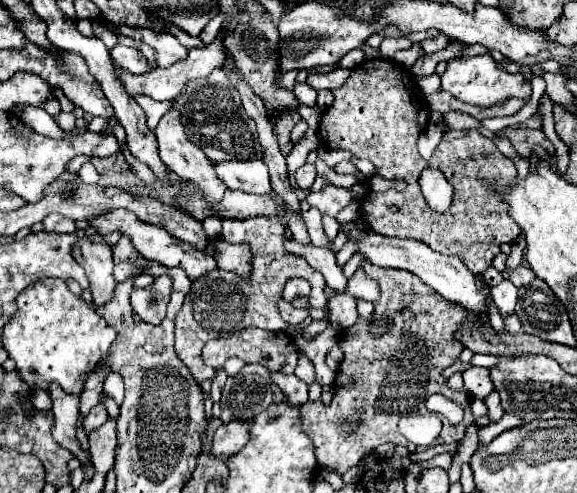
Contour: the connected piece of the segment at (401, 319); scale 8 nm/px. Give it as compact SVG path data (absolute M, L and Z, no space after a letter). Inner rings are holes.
M362 263L364 271L378 281L382 289L382 297L374 303L376 311L372 319L358 317L356 325L348 329L342 337L340 347L344 351L344 361L338 369L334 381L334 397L326 405L322 401L308 403L308 409L302 409L302 429L314 439L314 453L318 463L332 465L340 475L346 473L348 467L356 465L362 455L370 449L376 449L382 443L406 445L416 451L416 445L406 441L406 437L398 431L398 421L402 415L428 415L426 399L434 393L442 393L464 409L464 419L458 425L452 425L444 419L444 431L436 439L436 443L456 443L464 437L466 427L474 421L470 411L470 397L446 387L446 377L442 371L450 367L462 351L462 345L454 339L456 329L460 325L478 327L478 319L460 309L456 303L444 301L438 293L418 281L418 277L410 275L410 271L402 269L380 269ZM414 295L436 295L418 299L414 303ZM374 319L390 319L394 325L384 337L374 339L370 335L370 323Z

